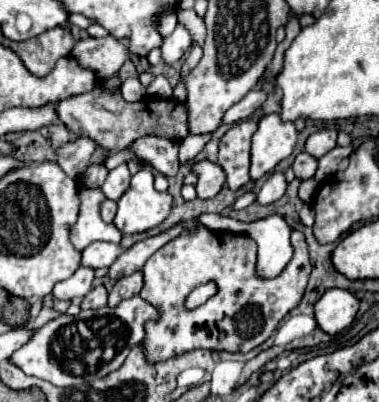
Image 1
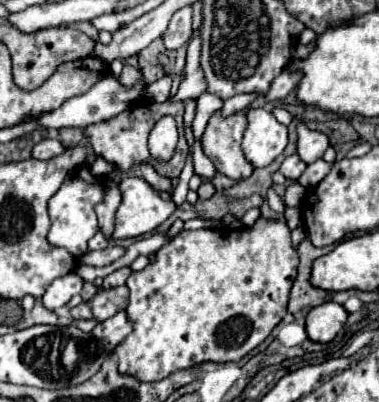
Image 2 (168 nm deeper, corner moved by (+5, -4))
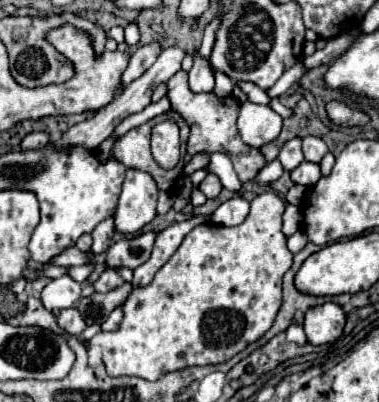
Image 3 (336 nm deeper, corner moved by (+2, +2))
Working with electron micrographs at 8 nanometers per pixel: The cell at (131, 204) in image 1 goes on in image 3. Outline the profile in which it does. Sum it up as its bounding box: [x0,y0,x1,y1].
[114,170,158,234]

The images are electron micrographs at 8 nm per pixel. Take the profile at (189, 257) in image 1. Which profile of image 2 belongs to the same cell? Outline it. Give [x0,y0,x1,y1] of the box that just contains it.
[111,216,297,382]

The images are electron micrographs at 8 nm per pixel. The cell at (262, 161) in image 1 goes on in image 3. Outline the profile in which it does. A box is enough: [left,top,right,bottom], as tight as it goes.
[238,102,282,148]

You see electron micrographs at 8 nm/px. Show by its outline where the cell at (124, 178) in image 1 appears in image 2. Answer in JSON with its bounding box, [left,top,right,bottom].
[97,180,121,238]

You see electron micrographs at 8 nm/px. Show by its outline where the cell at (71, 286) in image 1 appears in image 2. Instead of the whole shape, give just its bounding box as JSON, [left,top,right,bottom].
[43,272,83,310]

